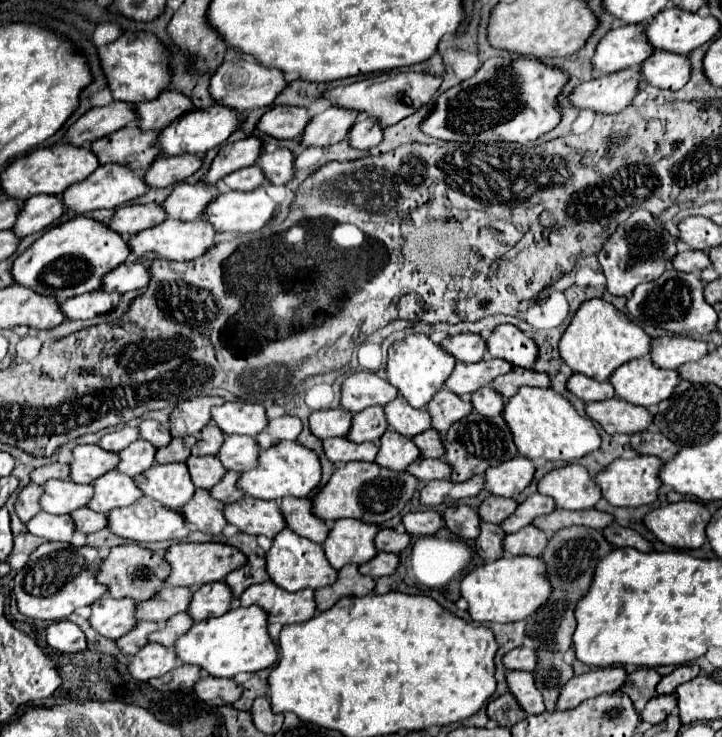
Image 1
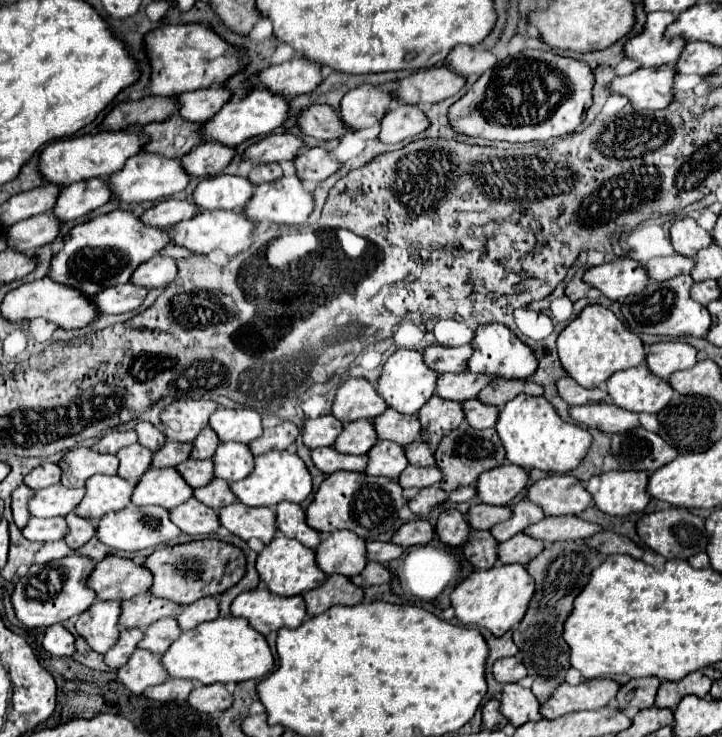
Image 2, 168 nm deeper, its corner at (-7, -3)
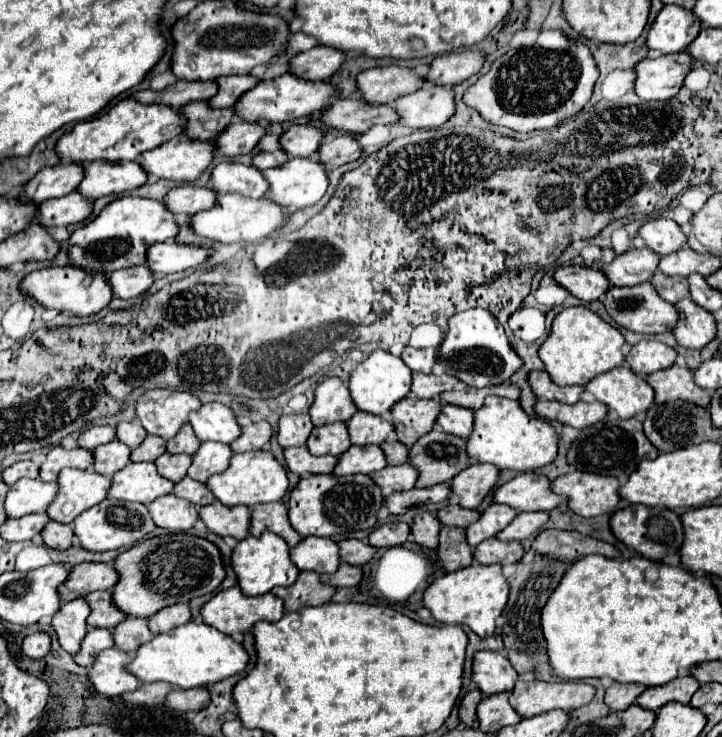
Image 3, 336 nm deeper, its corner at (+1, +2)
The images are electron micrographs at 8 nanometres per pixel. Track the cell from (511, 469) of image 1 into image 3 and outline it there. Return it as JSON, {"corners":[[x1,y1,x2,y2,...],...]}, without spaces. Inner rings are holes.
{"corners":[[475,462,467,470,459,472,451,486,453,494,459,496,459,504,463,508,477,508,487,494,491,494,497,488,499,482,499,470,497,466]]}

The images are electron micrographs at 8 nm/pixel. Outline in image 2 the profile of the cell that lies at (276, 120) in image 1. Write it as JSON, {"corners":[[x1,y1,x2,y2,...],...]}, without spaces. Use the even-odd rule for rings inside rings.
{"corners":[[311,105,309,109,301,111,299,127,305,135,315,139,339,139,351,131,341,121,339,113,333,111,329,105]]}

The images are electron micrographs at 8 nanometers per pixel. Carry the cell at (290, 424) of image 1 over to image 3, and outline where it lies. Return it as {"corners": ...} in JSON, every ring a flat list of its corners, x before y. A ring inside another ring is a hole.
{"corners":[[267,420,251,424,251,426,245,426,243,434,235,442,231,442,231,450,235,454,237,452,249,452,249,450,261,450,271,442,273,432,275,430]]}

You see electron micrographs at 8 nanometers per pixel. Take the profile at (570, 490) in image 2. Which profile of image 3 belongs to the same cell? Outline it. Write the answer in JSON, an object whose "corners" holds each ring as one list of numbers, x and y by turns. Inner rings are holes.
{"corners":[[523,472,495,490,495,502,513,506,519,512,533,512,533,510,551,512,559,504,565,504,565,498,553,494,549,486,551,480,547,476,535,472]]}

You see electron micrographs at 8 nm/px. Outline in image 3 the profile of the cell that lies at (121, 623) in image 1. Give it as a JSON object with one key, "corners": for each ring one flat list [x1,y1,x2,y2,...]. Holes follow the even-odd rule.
{"corners":[[85,598,63,602,61,610,53,616,53,628,59,636,59,644,69,654,77,654,77,650,81,650,81,638,87,634,87,618,89,602,85,602]]}

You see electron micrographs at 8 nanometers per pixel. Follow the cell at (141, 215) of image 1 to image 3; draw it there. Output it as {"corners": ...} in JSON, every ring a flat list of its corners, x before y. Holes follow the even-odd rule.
{"corners":[[177,186,173,188,167,198,165,206,173,214,187,214,193,216,201,210,209,210,215,204,215,192,211,188,197,188,197,186]]}

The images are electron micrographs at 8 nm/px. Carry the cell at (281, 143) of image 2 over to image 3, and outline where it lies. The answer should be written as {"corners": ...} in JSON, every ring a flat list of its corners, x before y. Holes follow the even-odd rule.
{"corners":[[293,124,287,132,281,134,281,148,289,158,309,158,315,156,323,134,317,128,307,124]]}

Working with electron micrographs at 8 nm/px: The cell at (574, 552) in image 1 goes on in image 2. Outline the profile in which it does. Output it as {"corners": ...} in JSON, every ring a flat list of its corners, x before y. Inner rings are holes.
{"corners":[[573,541,553,543,527,565,527,571,535,581,535,593,523,619,513,629,513,643,523,649,523,663,533,677,531,691,539,703,549,699,553,689,557,689,565,681,565,673,569,669,569,649,561,639,563,623,569,615,569,609,573,609,573,599,579,595,581,587,585,587,591,571,599,567,601,561,603,555,589,551,589,547,585,547,581,541]]}

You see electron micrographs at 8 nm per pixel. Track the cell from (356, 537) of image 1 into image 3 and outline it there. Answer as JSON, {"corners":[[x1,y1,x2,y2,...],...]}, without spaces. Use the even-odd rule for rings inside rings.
{"corners":[[303,538,291,548,291,560,299,570,313,570,319,574,335,572,341,566,337,542,331,538]]}

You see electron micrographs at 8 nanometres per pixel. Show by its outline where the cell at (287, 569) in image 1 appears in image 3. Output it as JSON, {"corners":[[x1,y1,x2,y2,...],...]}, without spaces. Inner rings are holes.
{"corners":[[265,532,257,538,249,536,249,538,241,540,237,544,237,548,233,550,231,560,233,560,235,574,239,578,239,588,247,596,267,594,275,586,291,586,297,580,297,574,301,572,301,570,297,570,297,566,293,566,291,558,289,558,287,542,283,542,281,536,277,536,273,532]]}

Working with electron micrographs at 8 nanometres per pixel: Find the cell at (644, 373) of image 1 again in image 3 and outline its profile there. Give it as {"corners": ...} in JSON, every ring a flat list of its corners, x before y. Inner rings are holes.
{"corners":[[627,364,595,376,587,384,587,390,599,402,613,408,621,418,633,418,635,414,649,410,655,402,655,390]]}

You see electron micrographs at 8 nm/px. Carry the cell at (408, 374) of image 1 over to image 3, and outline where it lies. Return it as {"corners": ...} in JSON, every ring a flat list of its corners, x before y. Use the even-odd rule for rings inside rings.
{"corners":[[375,350,367,360,357,364,357,368,351,372,351,380,349,380,351,398,359,410,387,416,389,410,401,398,407,398,411,394,411,378,413,372,409,370,409,366,405,366,405,362,399,356,393,356,387,350]]}

